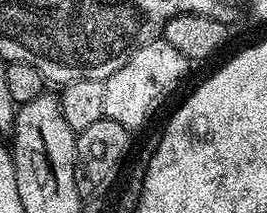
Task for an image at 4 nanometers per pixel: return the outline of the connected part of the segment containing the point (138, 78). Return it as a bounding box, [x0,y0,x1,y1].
[103,40,188,131]

